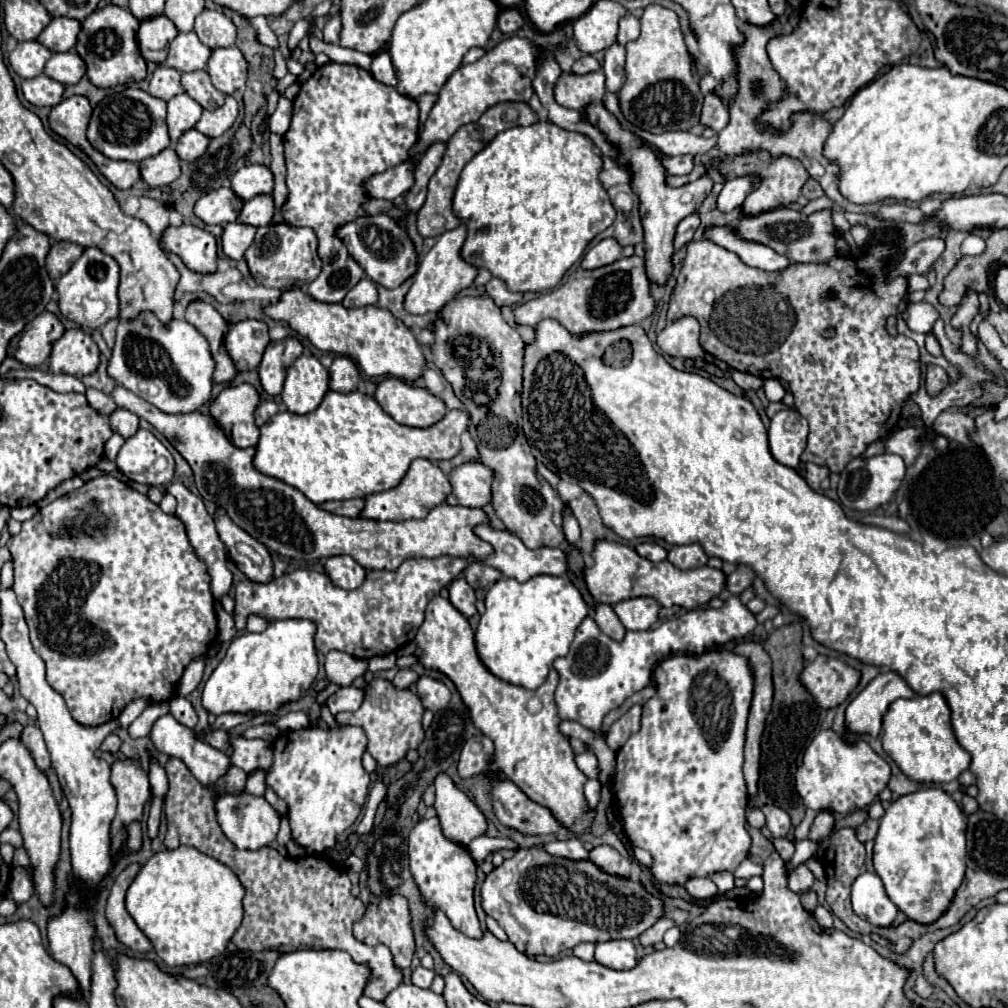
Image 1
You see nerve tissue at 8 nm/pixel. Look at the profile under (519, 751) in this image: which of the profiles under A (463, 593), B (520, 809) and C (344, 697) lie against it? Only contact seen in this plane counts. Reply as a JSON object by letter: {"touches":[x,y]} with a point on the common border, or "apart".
{"A":{"touches":[457,609]},"B":{"touches":[533,799]},"C":"apart"}

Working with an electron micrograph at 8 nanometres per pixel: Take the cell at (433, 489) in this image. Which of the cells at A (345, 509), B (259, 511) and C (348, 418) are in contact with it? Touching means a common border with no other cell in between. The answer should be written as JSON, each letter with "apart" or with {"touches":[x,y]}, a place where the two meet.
{"A":{"touches":[363,507]},"B":{"touches":[403,519]},"C":{"touches":[403,476]}}

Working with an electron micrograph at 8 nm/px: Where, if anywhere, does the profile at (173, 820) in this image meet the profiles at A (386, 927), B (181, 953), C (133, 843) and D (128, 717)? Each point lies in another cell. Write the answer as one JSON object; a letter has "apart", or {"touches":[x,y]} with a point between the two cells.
{"A":{"touches":[373,945]},"B":{"touches":[227,867]},"C":"apart","D":"apart"}

